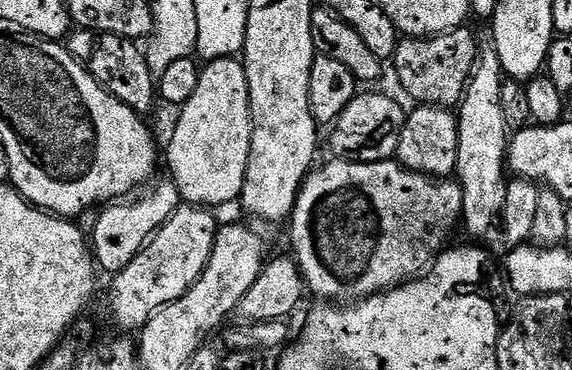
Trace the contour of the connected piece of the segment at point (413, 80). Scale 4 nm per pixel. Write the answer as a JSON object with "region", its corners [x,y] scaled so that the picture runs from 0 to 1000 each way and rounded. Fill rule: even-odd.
{"region":[[[820,73],[792,76],[767,97],[698,105],[696,130],[685,154],[689,195],[703,238],[731,270],[733,284],[755,281],[762,292],[792,295],[808,278],[808,257],[822,222],[822,200],[836,170],[839,116],[820,86]]]}

